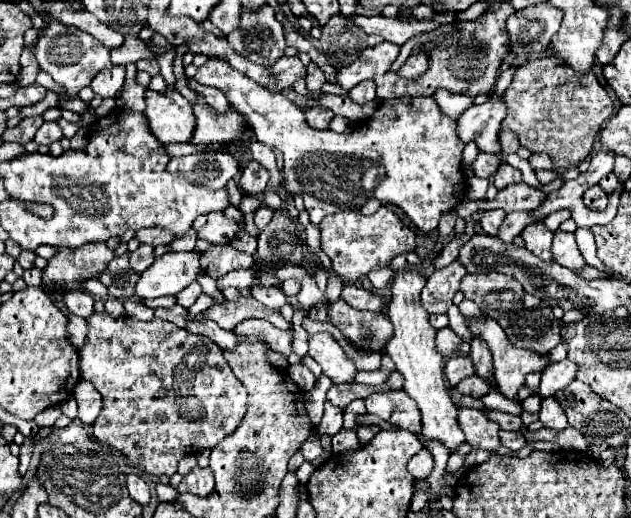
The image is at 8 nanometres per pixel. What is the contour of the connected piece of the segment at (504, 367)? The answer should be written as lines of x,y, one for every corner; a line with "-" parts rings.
487,317
485,321
469,319
469,325
471,325
471,333
475,337
481,337
491,349
493,373
501,395
505,395
511,401
517,401
517,391
525,383
525,375
543,369
547,365
549,355
539,357
533,351
513,347
505,331
491,317

